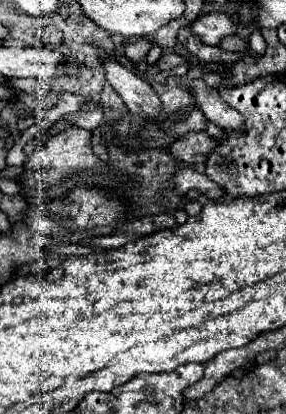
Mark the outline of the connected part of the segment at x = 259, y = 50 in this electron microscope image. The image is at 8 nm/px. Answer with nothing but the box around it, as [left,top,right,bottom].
[249,31,265,55]

